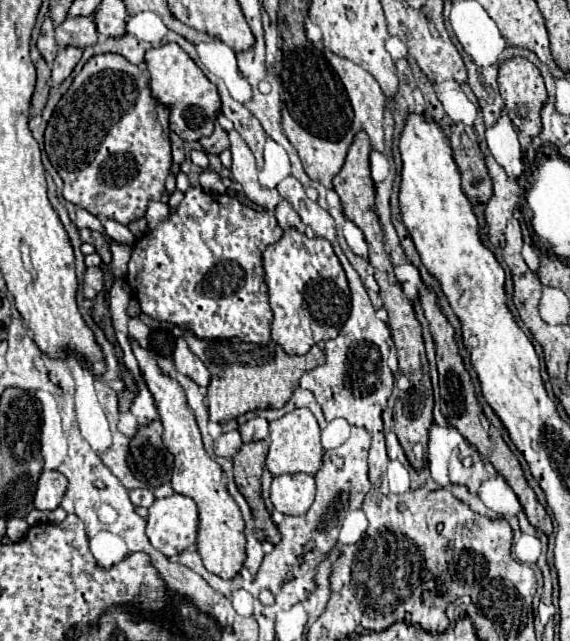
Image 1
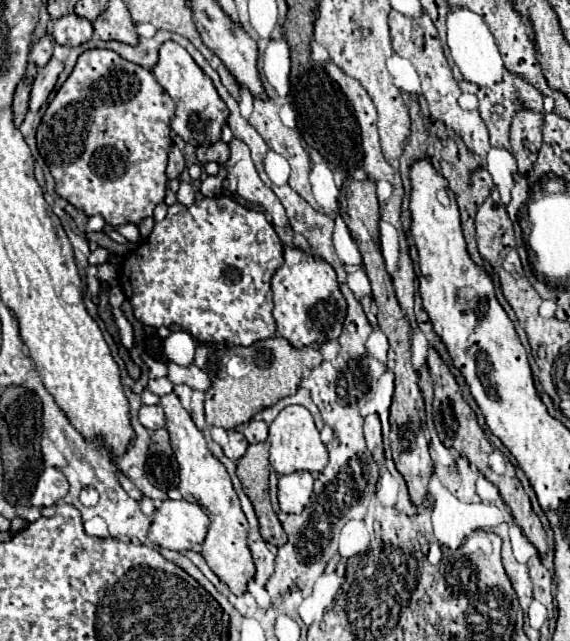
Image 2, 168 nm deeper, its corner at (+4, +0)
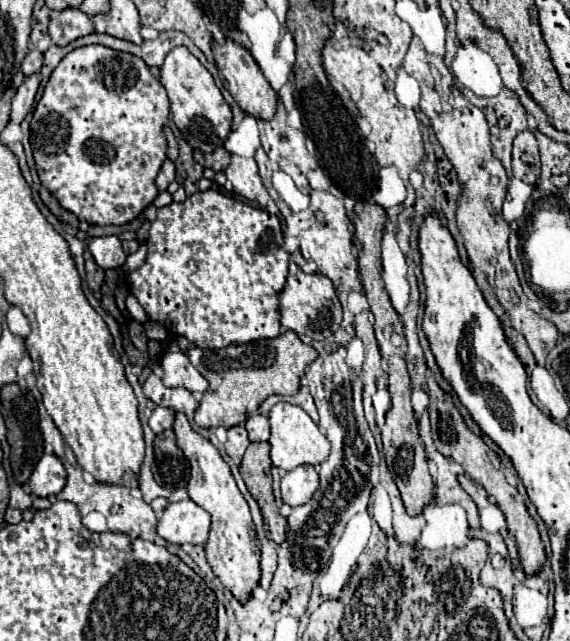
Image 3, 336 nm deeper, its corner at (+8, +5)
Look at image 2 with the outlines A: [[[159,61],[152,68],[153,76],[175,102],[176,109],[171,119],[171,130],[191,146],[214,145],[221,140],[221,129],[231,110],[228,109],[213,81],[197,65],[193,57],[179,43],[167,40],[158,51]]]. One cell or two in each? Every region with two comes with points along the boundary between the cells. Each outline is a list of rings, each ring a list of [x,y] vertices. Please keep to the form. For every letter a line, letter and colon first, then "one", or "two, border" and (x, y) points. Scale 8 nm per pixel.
A: one

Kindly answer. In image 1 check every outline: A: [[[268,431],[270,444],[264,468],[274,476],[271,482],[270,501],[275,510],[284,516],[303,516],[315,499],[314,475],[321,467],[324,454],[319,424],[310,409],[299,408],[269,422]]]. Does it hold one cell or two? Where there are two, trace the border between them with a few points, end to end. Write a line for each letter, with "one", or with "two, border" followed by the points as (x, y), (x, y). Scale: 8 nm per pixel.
A: two, border (274, 476), (295, 472), (307, 472), (313, 476)

